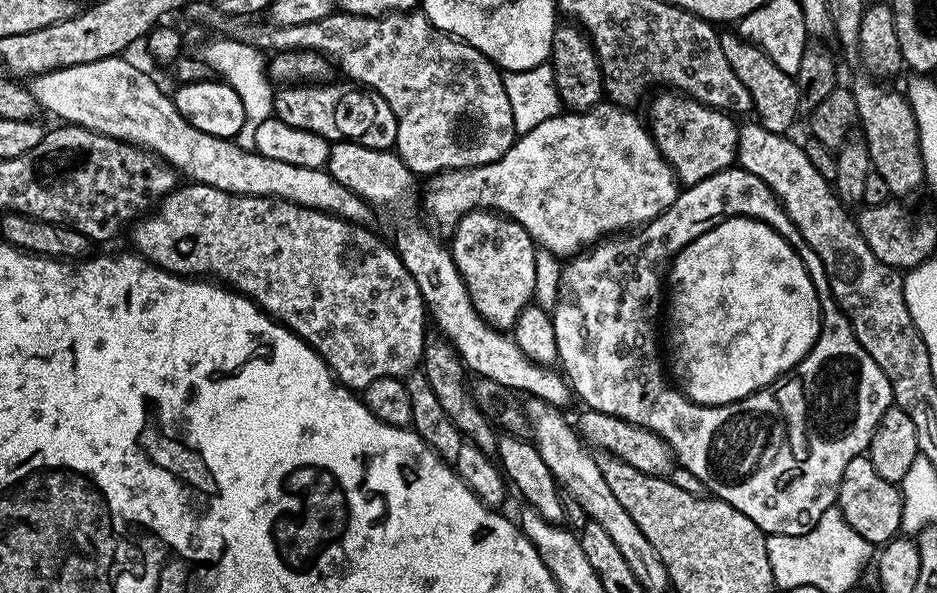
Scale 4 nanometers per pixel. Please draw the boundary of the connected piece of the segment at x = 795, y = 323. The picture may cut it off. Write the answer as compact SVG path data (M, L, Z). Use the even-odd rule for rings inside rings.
M732 216L728 220L722 221L718 226L714 226L714 230L706 230L706 234L702 234L698 238L694 238L694 242L690 242L677 256L673 256L672 263L668 265L668 275L666 277L666 332L668 328L668 340L666 336L666 360L672 363L672 372L676 375L675 383L678 385L681 392L688 399L693 400L696 404L707 404L715 406L717 404L732 404L736 400L745 400L750 394L754 394L758 389L766 387L768 384L773 384L775 380L785 376L787 372L797 368L803 360L812 353L814 342L820 333L820 303L818 302L818 294L814 290L814 282L810 282L810 274L806 270L806 266L802 262L799 251L795 247L791 248L788 245L788 240L780 232L775 232L768 224L763 224L763 219L753 218L751 216Z

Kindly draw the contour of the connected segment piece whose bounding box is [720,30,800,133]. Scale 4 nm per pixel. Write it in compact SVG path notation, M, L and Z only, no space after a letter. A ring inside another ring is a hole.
M721 31L720 41L722 54L726 54L726 62L730 62L734 74L738 74L738 79L742 81L742 86L750 90L755 119L766 130L787 133L788 127L795 122L800 112L800 91L796 85L796 77L786 74L786 70L778 70L778 66L770 62L768 55L749 40L743 40L739 31Z

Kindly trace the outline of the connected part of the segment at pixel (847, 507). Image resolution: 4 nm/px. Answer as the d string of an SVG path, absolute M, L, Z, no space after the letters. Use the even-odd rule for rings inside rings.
M867 455L850 458L846 470L842 470L842 482L836 488L836 504L850 530L862 534L869 546L883 546L900 532L902 496L899 487L882 478Z

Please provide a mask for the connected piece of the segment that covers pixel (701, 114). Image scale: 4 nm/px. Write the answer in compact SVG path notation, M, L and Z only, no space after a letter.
M660 90L656 94L646 120L650 125L652 141L681 185L697 184L702 182L702 178L710 178L710 174L718 174L737 163L736 147L740 132L737 121L732 121L727 111L691 100L683 92L675 90Z

